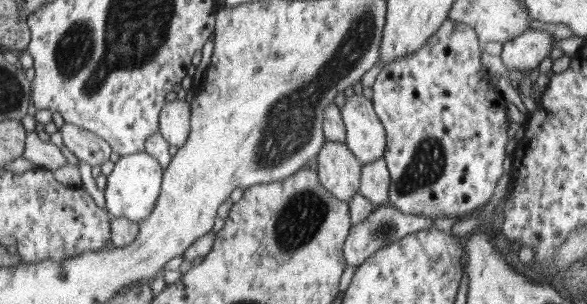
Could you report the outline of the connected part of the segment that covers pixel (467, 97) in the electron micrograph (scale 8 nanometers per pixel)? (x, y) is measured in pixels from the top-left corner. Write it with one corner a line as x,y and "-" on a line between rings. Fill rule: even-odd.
448,19
440,27
440,30
437,30
417,52
413,52
413,54
409,54
405,58
399,58
399,60
389,62
377,75
372,86
372,104
380,117
380,121
384,123
385,130
387,130
388,148
385,150
383,157
386,162
386,168
390,173
388,204
397,207
397,210
400,210
403,214
425,215
432,219
439,217
460,219
467,217
467,212
475,210
477,206
487,204
487,200
491,198
491,194
497,188
497,180
503,174
503,160
507,160
505,158
505,154
507,154
505,146
507,146
507,140
509,140
507,138
507,130
509,130
507,103
503,102
503,98
501,98
499,92
489,90
491,80
488,79
487,74
481,74
481,66
483,64
481,64
481,44
479,42
478,35
473,28
466,26
465,23

